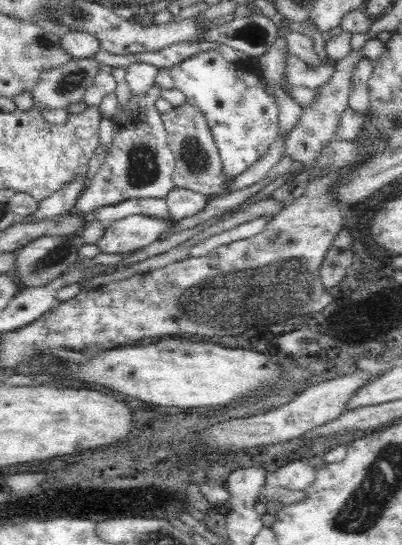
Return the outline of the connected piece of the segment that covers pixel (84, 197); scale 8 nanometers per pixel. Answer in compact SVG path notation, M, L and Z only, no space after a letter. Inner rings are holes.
M158 83L147 91L147 94L133 94L130 102L117 114L111 117L113 123L113 142L108 155L97 175L70 209L71 213L86 213L100 205L120 203L120 200L139 198L166 198L175 187L173 170L175 158L169 146L162 114L156 110Z

